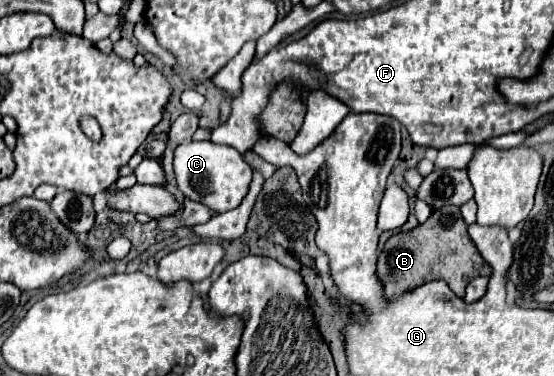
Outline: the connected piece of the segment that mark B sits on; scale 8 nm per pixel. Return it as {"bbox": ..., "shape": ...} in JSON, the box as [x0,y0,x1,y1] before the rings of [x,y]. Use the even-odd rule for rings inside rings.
{"bbox":[377,206,491,300],"shape":[[[455,206],[433,210],[423,226],[407,234],[395,234],[387,240],[377,260],[377,278],[385,290],[385,298],[393,300],[417,286],[433,280],[443,280],[459,296],[465,296],[467,284],[477,276],[491,276],[491,266],[481,258],[473,240],[467,234],[465,220]]]}

